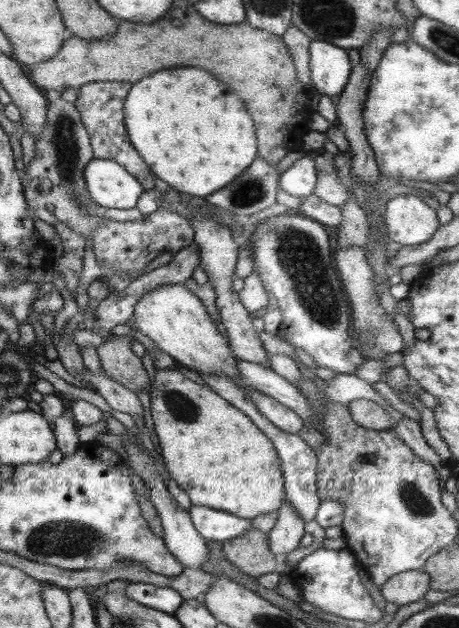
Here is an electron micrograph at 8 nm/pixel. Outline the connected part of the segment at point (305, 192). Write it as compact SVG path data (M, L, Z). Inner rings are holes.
M306 153L279 175L277 185L288 194L303 199L313 194L316 176L312 156Z

